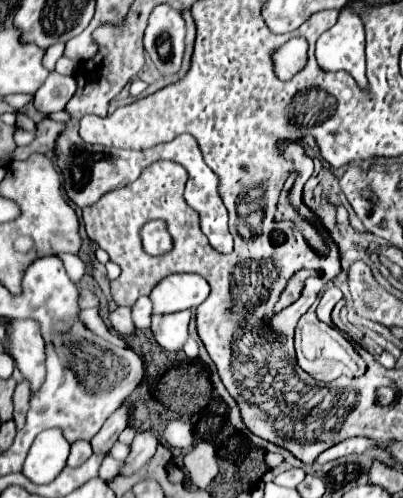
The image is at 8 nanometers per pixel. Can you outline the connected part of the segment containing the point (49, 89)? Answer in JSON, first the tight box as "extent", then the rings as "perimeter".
{"extent":[34,71,76,115],"perimeter":[[[52,71],[44,85],[34,95],[34,105],[44,115],[50,115],[54,111],[62,111],[66,103],[72,99],[76,91],[76,79],[72,75],[60,75]]]}

